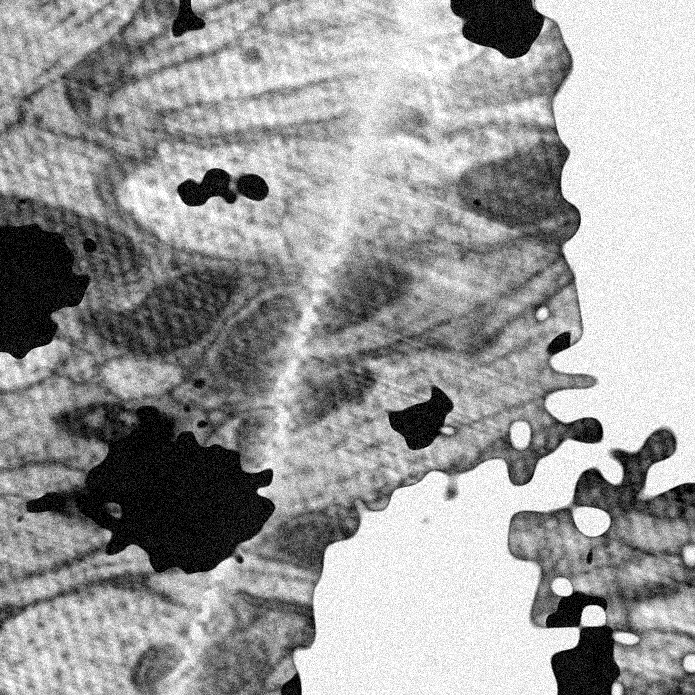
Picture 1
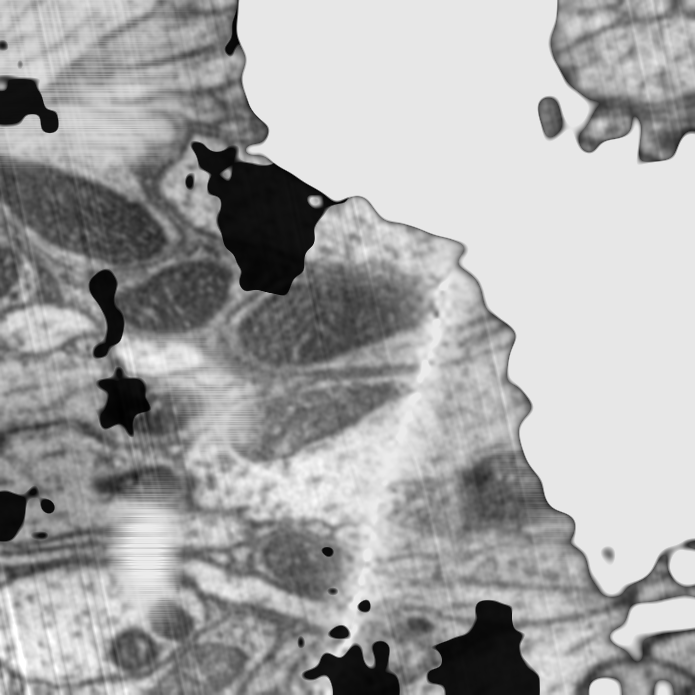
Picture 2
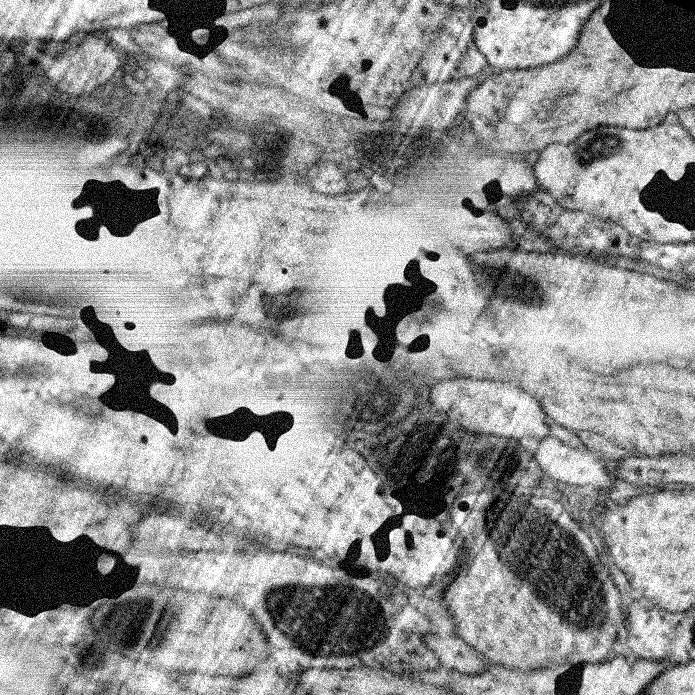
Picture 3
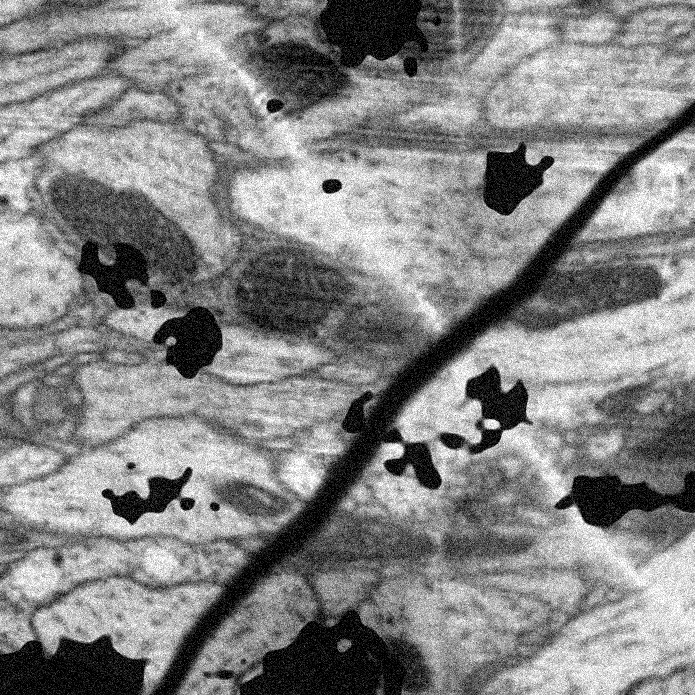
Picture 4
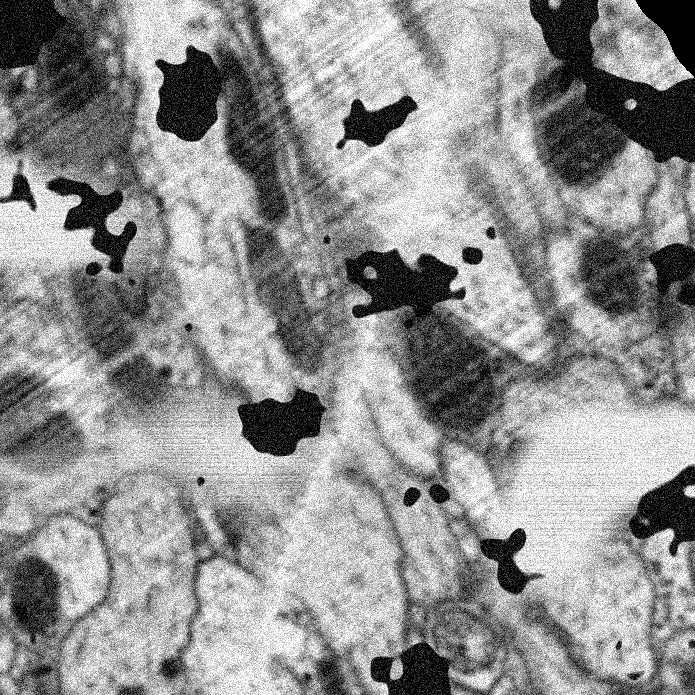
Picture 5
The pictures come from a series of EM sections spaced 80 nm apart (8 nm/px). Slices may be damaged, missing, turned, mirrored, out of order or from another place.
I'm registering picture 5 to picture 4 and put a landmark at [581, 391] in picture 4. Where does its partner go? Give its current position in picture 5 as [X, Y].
[161, 156]

